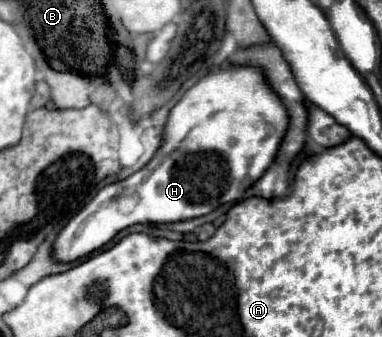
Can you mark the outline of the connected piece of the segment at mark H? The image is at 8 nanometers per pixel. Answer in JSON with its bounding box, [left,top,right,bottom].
[52,67,288,263]

